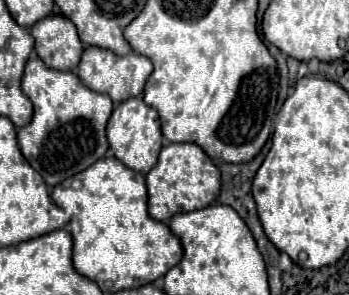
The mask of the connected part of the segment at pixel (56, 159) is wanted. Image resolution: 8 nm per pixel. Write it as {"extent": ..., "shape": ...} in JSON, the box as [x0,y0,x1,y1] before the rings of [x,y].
{"extent":[17,56,113,186],"shape":[[[37,56],[25,66],[23,92],[33,102],[35,112],[31,124],[17,130],[19,148],[49,186],[61,184],[107,154],[109,142],[105,126],[113,112],[113,102],[107,94],[89,90],[75,72],[47,68]]]}

